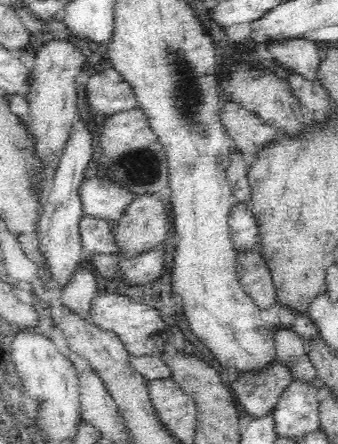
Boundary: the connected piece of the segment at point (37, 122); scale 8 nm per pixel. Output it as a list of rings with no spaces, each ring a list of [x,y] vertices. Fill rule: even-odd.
[[[53,34],[52,40],[44,42],[36,55],[35,65],[32,70],[32,88],[28,102],[30,104],[29,128],[37,136],[36,149],[39,150],[43,162],[48,159],[48,150],[63,152],[70,136],[70,130],[78,122],[78,86],[76,76],[84,72],[88,56],[82,52],[78,37],[60,38]]]

